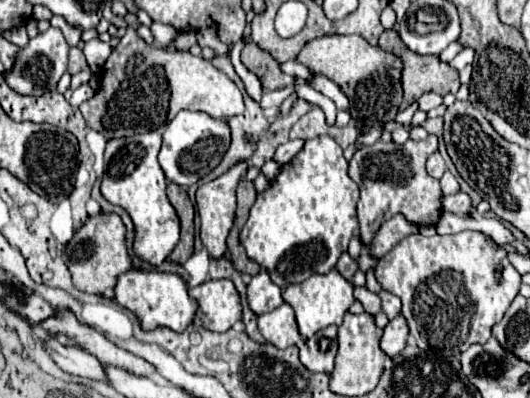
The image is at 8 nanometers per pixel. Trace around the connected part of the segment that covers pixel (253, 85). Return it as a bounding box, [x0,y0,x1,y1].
[230,39,263,102]

